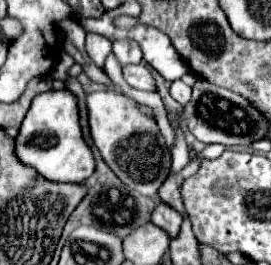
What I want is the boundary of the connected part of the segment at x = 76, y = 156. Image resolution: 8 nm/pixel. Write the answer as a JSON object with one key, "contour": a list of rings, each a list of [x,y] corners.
{"contour":[[[50,90],[32,100],[32,106],[16,136],[16,158],[32,166],[50,182],[76,182],[82,184],[94,172],[94,156],[82,140],[78,124],[78,104],[72,92]]]}

